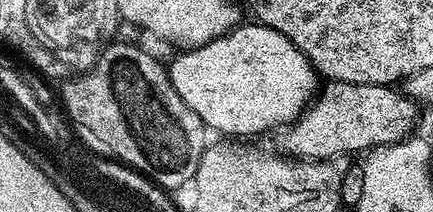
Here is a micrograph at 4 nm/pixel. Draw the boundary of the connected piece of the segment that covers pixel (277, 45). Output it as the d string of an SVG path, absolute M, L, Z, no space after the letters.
M247 22L241 23L239 26L233 28L222 37L211 41L209 44L202 45L200 48L191 48L188 51L181 51L178 56L174 57L172 64L167 65L168 77L170 82L174 86L174 90L178 90L178 94L182 98L182 102L186 102L190 106L190 110L194 110L198 114L198 118L202 118L202 122L209 129L212 128L216 132L225 132L225 137L228 138L248 138L244 136L256 136L259 132L268 132L271 128L279 129L281 126L287 126L292 121L299 118L301 112L312 103L317 91L318 73L315 68L312 67L312 63L307 60L302 54L302 50L298 50L298 46L294 46L294 42L290 42L290 38L286 38L286 34L278 34L278 30L268 28L266 25L259 22Z

